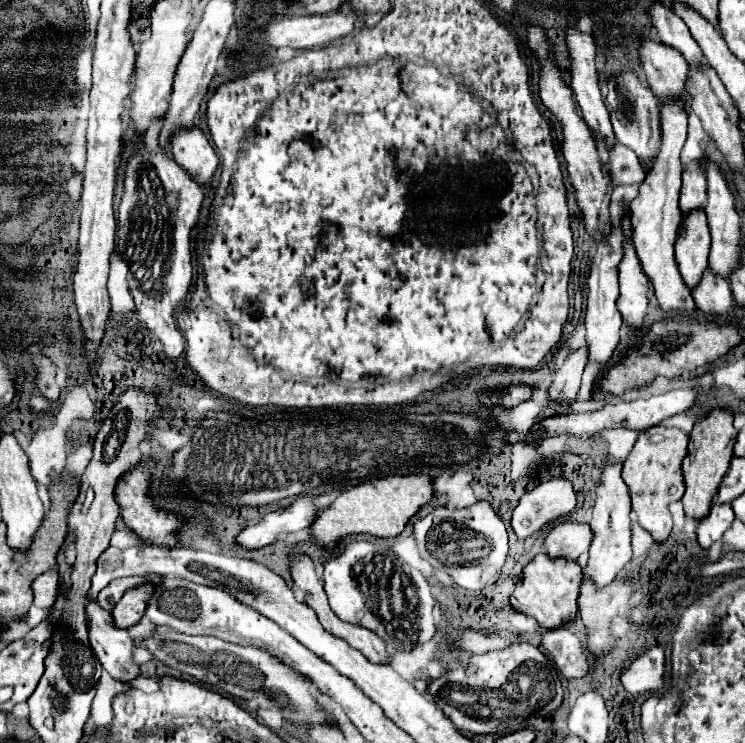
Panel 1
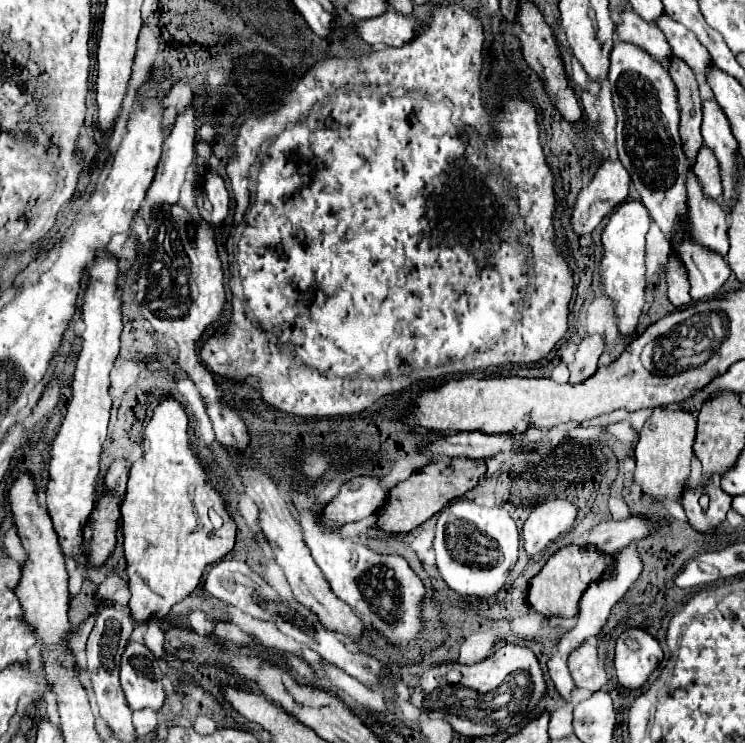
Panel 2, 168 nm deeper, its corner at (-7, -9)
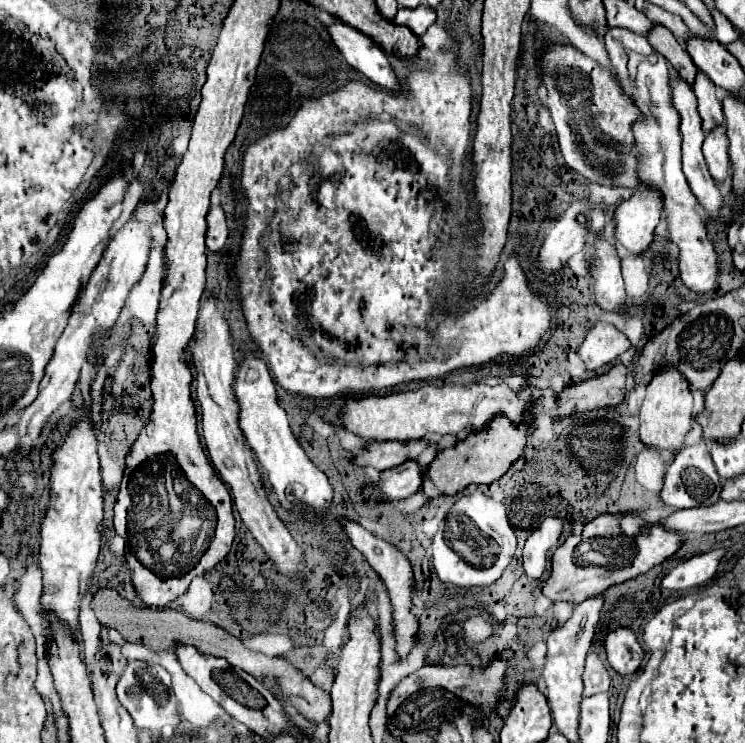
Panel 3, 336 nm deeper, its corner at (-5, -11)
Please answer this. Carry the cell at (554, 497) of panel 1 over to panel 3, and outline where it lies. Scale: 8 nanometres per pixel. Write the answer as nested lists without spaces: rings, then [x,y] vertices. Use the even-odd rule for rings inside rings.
[[[545,518],[541,526],[527,538],[523,546],[523,568],[531,580],[539,580],[545,572],[547,552],[557,544],[563,530],[559,518]]]

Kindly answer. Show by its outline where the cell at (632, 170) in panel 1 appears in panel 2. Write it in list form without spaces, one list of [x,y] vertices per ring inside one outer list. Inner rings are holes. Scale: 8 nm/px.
[[[605,160],[599,166],[593,182],[577,196],[573,210],[573,230],[577,234],[593,232],[607,214],[627,200],[629,186],[631,176],[625,166],[619,160]]]

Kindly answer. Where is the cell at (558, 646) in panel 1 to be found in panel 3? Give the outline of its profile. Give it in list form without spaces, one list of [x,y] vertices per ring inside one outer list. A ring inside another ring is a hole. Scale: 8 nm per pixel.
[[[589,654],[587,656],[583,682],[585,682],[583,696],[593,696],[597,692],[607,692],[609,690],[611,678],[609,678],[609,672],[607,672],[605,664],[601,662],[601,658],[597,654]]]

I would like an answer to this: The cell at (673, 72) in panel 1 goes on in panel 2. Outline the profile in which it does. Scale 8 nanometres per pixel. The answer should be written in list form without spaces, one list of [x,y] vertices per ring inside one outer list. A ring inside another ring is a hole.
[[[633,10],[621,12],[621,24],[619,24],[617,32],[623,42],[639,46],[655,62],[661,62],[661,64],[671,62],[673,50],[665,38],[665,34],[655,24],[643,22],[643,18],[639,18],[639,14],[635,14]]]

